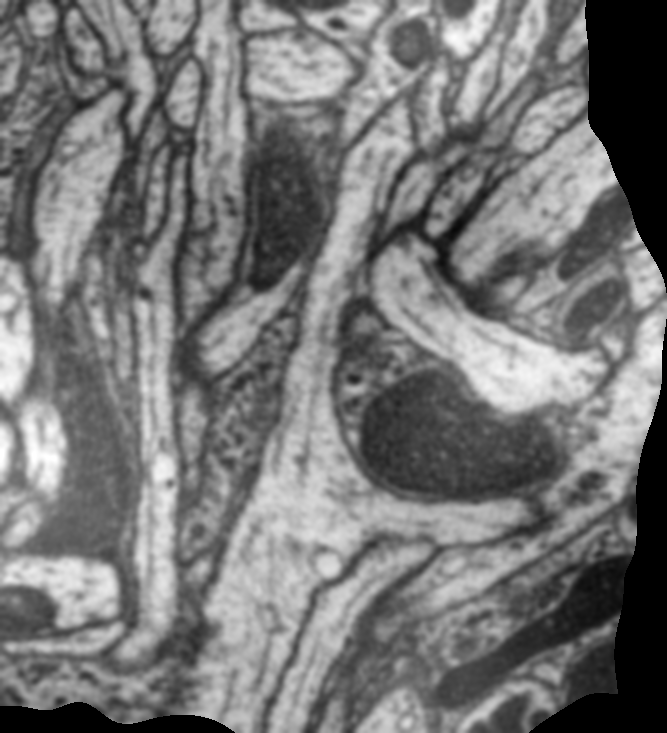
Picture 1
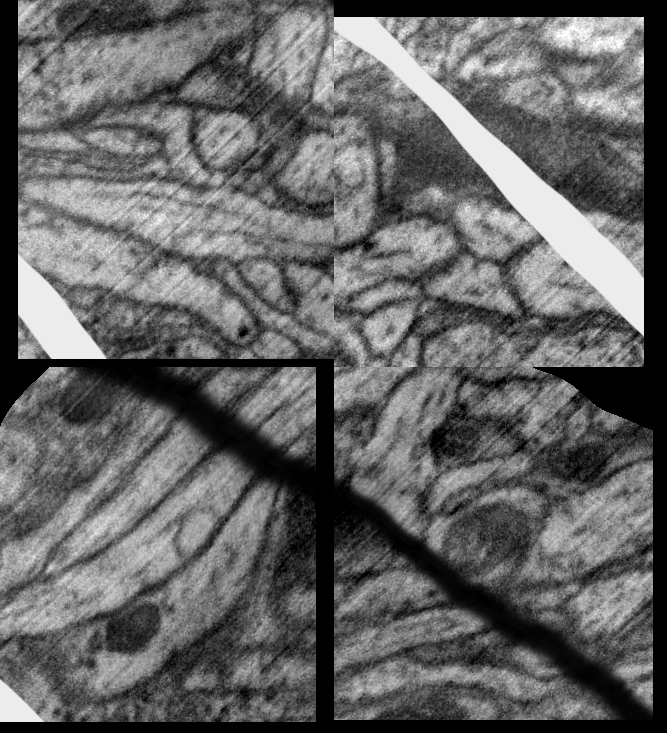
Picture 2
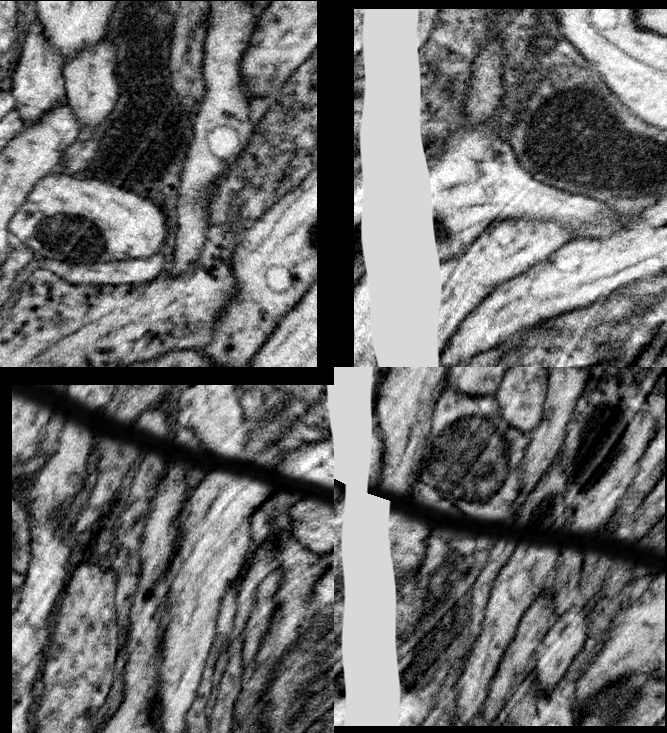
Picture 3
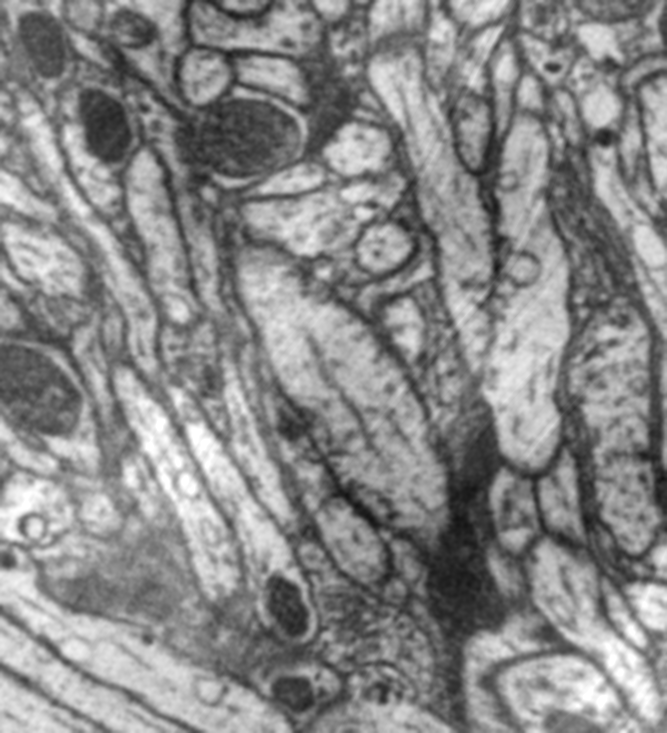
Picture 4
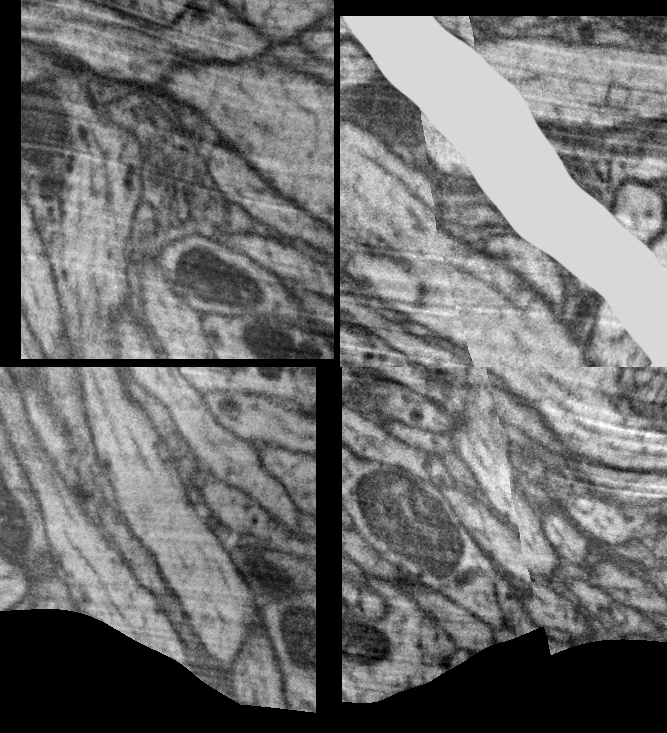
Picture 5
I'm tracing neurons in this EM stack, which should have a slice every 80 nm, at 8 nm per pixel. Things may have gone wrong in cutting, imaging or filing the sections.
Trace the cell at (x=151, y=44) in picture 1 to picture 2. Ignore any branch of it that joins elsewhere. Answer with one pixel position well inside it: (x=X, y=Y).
(x=318, y=168)

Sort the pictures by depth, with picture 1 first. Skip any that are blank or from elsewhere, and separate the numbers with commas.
1, 3, 2, 4, 5

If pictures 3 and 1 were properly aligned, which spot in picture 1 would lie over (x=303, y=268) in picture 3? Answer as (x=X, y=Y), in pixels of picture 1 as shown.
(x=290, y=600)

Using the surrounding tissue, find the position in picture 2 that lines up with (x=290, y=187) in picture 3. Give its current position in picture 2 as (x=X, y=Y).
(x=149, y=687)

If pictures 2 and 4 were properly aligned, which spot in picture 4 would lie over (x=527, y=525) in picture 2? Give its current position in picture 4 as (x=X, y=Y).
(x=4, y=357)

